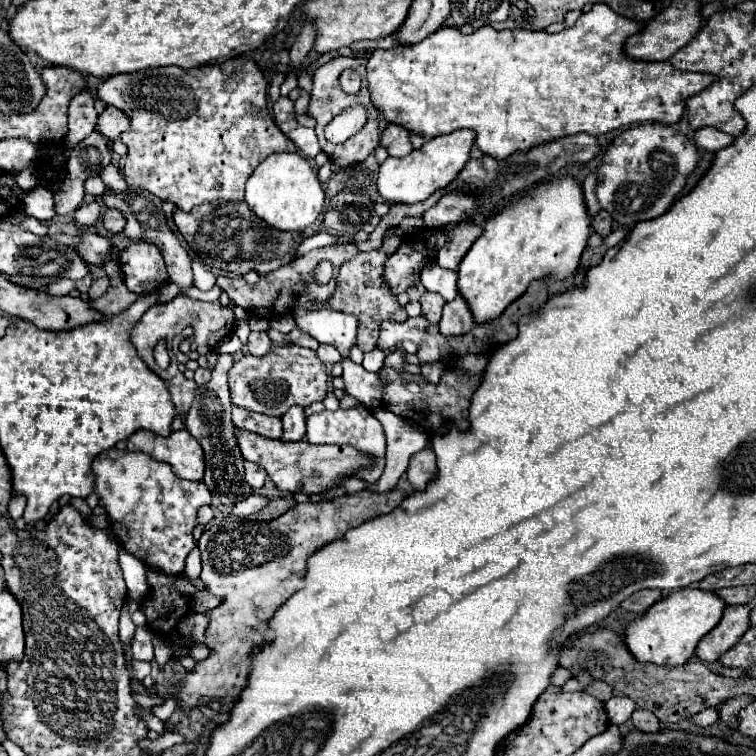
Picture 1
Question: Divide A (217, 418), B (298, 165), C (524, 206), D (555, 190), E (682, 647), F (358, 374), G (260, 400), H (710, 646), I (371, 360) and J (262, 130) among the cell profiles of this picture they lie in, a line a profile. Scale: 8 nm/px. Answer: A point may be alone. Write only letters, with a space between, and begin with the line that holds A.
A
B
C D
E
F
G
H
I
J

